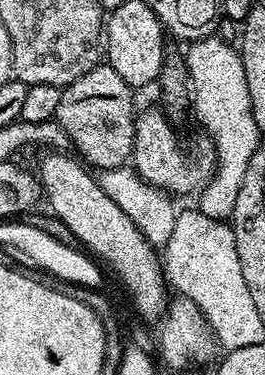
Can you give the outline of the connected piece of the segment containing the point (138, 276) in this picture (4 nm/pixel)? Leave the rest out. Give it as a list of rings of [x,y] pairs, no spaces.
[[[59,151],[45,153],[48,154],[40,161],[38,181],[42,186],[43,200],[44,197],[48,200],[51,216],[62,219],[77,242],[93,258],[99,259],[105,266],[108,264],[120,276],[125,291],[132,296],[133,307],[142,316],[159,318],[166,308],[166,280],[158,249],[143,237],[142,231],[106,195],[99,180],[75,156]]]

